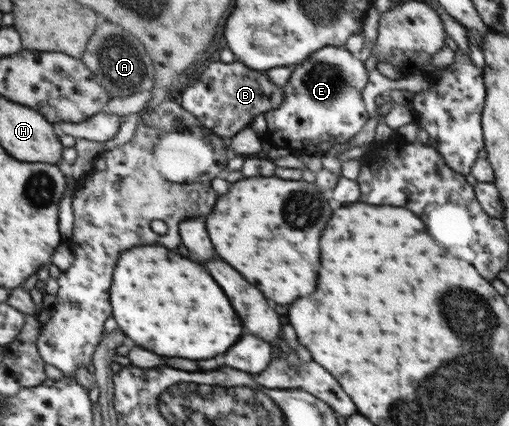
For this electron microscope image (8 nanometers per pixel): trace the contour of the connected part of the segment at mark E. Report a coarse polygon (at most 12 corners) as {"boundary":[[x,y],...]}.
{"boundary":[[345,48],[293,67],[266,130],[320,154],[367,120],[367,72]]}

